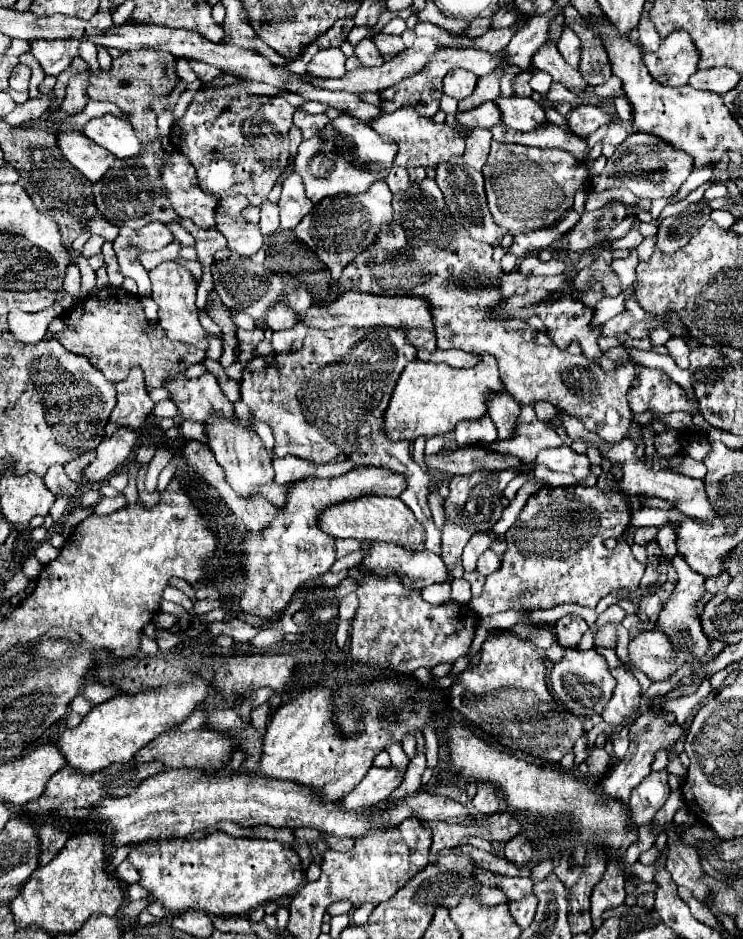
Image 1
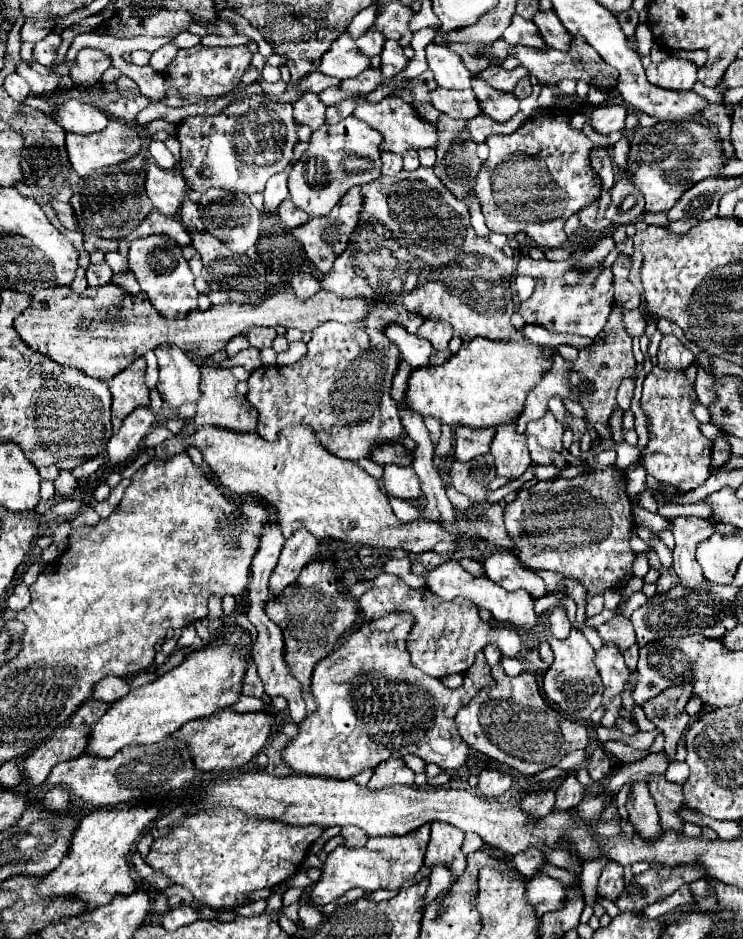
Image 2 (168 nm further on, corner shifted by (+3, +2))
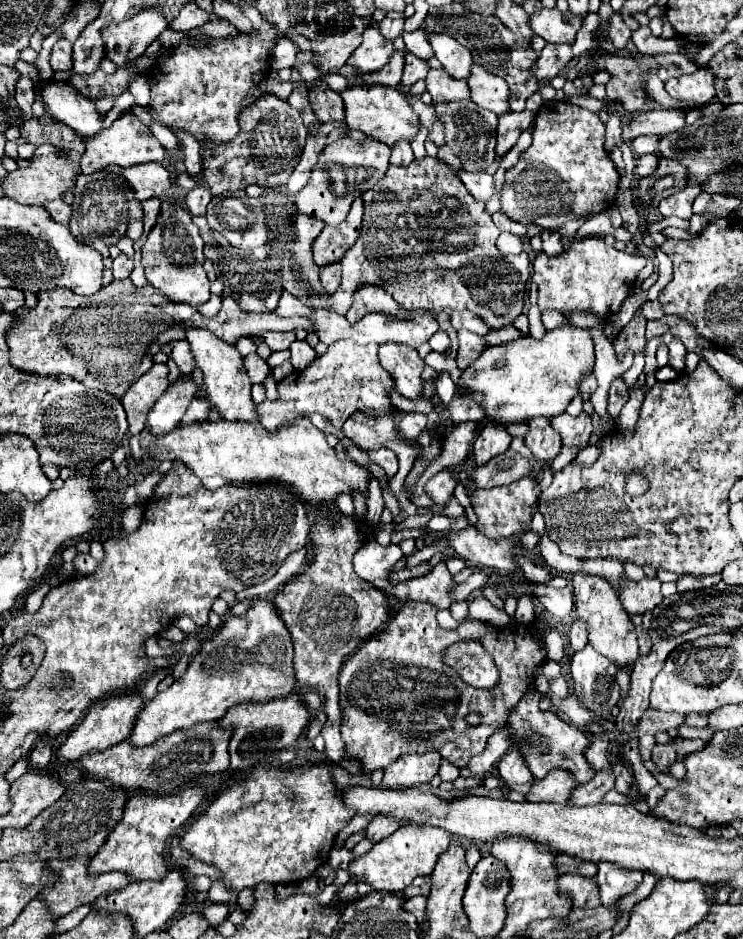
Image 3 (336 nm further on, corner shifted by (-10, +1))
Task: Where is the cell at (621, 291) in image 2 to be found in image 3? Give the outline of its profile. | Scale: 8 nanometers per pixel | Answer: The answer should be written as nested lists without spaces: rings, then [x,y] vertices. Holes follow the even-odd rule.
[[[654,300],[654,302],[646,302],[646,304],[644,304],[642,314],[644,314],[646,320],[660,320],[660,318],[664,316],[664,310],[662,310],[660,302]]]

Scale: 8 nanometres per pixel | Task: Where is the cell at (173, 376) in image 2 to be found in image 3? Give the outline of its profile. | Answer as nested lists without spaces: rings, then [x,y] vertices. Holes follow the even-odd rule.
[[[174,340],[174,342],[168,342],[162,346],[162,350],[178,364],[180,372],[184,376],[190,376],[190,372],[196,368],[196,362],[194,362],[194,356],[190,352],[190,346],[188,346],[188,340]]]

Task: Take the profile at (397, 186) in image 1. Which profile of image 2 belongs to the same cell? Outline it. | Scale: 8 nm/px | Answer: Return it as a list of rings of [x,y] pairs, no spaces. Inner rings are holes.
[[[383,153],[381,161],[383,161],[383,169],[381,169],[383,175],[397,175],[403,169],[403,159],[399,155]]]

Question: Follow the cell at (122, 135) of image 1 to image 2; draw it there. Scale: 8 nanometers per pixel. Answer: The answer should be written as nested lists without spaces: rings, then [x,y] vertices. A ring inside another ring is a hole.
[[[71,99],[65,105],[61,105],[57,109],[57,119],[61,121],[61,127],[65,131],[79,135],[101,133],[107,127],[107,115],[103,111],[77,99]]]

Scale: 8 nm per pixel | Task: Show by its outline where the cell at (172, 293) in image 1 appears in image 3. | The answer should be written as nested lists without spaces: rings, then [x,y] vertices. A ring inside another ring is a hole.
[[[162,200],[156,226],[152,228],[146,244],[142,246],[142,266],[146,270],[148,282],[162,294],[170,296],[174,302],[184,302],[194,308],[208,302],[210,280],[202,268],[206,260],[202,254],[202,248],[204,248],[204,242],[198,234],[196,224],[192,222],[190,212],[178,202]]]

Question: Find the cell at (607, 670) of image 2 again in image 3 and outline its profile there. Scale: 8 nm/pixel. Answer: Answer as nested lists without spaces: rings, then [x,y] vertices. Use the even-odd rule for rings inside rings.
[[[574,574],[572,586],[574,586],[576,612],[584,622],[588,622],[590,646],[594,646],[596,652],[618,662],[620,666],[626,666],[626,664],[634,666],[634,660],[638,658],[636,630],[634,630],[634,624],[632,624],[632,616],[626,612],[626,608],[622,608],[622,602],[620,602],[616,590],[612,588],[612,584],[606,578],[600,578],[600,576]]]

